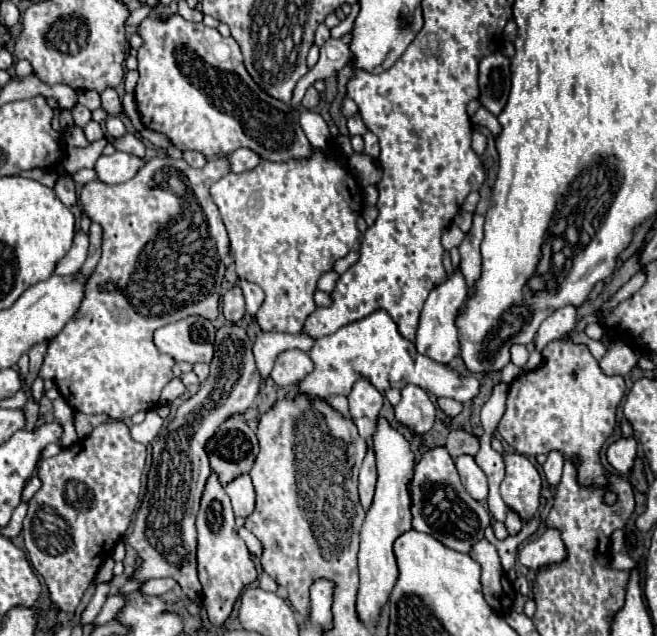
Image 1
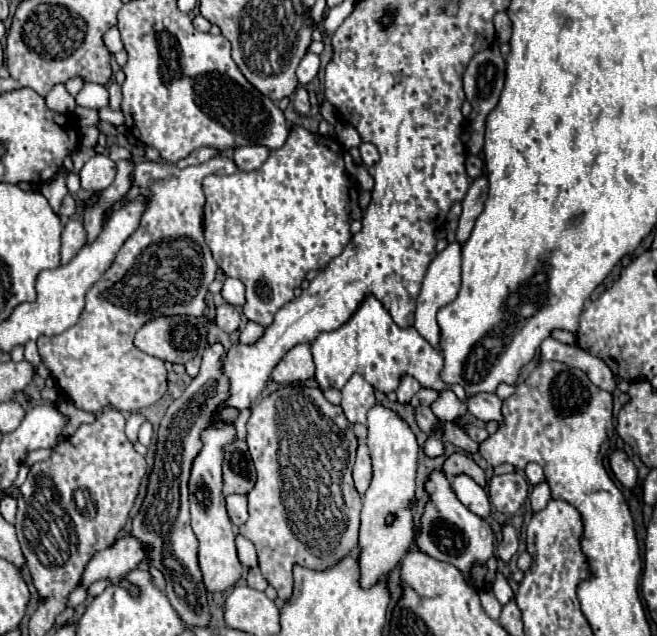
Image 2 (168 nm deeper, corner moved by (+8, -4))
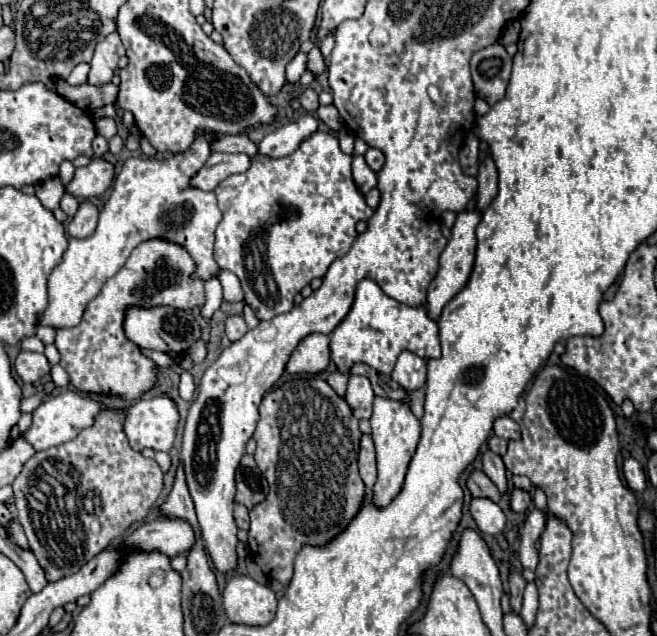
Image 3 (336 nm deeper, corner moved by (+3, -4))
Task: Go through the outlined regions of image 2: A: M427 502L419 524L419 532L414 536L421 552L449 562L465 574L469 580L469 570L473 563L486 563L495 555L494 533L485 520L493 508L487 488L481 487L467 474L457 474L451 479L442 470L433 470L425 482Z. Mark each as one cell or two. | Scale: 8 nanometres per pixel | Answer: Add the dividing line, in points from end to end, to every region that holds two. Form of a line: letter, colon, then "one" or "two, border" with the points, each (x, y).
A: two, border (450, 479), (450, 486), (456, 497), (471, 511), (484, 519)

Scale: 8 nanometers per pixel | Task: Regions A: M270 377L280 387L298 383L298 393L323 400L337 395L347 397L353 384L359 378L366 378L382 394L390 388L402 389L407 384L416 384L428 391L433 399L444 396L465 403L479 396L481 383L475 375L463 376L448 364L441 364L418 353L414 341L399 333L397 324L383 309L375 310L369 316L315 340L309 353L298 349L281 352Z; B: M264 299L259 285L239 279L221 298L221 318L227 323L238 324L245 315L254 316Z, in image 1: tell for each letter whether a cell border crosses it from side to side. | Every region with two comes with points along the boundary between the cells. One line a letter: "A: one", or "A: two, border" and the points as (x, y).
A: two, border (309, 353), (308, 356), (313, 362), (313, 368), (298, 383)
B: two, border (236, 284), (242, 293), (246, 314)

